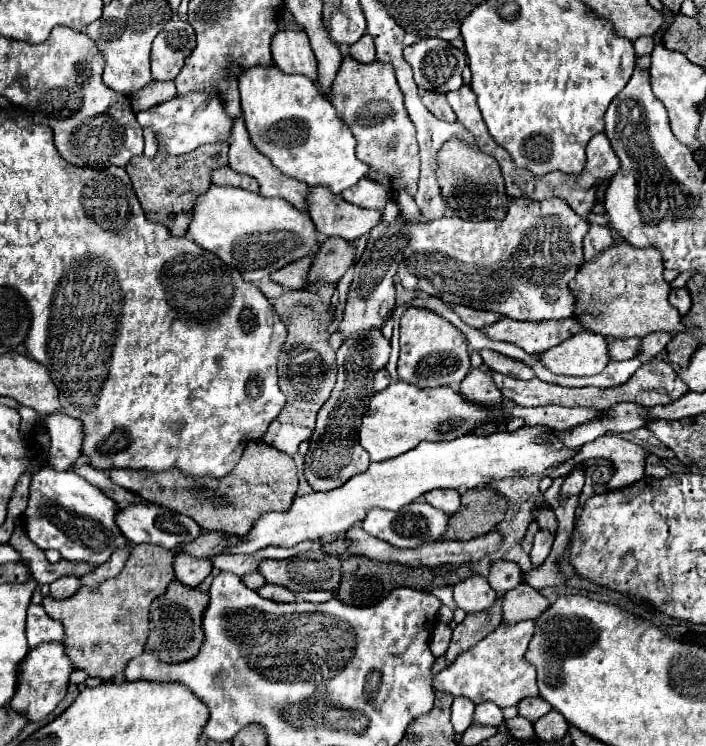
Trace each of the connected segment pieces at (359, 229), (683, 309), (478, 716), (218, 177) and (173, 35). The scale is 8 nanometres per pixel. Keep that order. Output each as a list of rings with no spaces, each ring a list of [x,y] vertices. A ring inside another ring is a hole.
[[[312,187],[308,197],[310,219],[316,229],[328,237],[356,241],[382,221],[382,211],[352,207],[340,195],[332,195],[324,187]]]
[[[686,287],[682,289],[672,289],[670,291],[670,303],[680,311],[680,315],[686,315],[690,309],[690,293]]]
[[[480,703],[476,705],[476,711],[474,711],[474,719],[472,723],[474,725],[488,725],[488,727],[498,727],[504,719],[502,717],[502,711],[500,707],[496,707],[494,703]]]
[[[218,167],[218,169],[214,169],[214,171],[212,171],[212,183],[214,183],[214,185],[240,187],[240,189],[258,193],[258,183],[256,183],[256,179],[252,179],[252,177],[248,177],[248,175],[242,175],[242,173],[236,173],[236,171],[232,171],[230,167]]]
[[[168,21],[152,43],[152,77],[156,81],[176,79],[194,45],[196,37],[188,21]]]

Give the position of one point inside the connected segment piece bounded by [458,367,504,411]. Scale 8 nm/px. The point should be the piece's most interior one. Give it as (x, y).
(477, 386)

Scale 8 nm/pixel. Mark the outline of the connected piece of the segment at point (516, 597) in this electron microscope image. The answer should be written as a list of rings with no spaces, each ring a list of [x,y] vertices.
[[[520,585],[502,595],[502,623],[516,625],[526,619],[538,619],[550,607],[548,599],[530,585]]]

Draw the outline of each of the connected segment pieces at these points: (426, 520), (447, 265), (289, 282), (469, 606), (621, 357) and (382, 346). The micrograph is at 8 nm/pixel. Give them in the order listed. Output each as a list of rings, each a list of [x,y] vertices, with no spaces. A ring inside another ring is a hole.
[[[410,503],[398,511],[370,509],[366,519],[362,521],[362,529],[368,535],[382,539],[394,547],[418,547],[426,541],[436,541],[442,537],[446,527],[448,527],[448,515],[444,511],[438,511],[436,507],[432,507],[428,503]]]
[[[510,199],[506,217],[500,225],[492,219],[464,221],[458,217],[440,217],[414,229],[409,227],[408,245],[404,249],[404,259],[400,261],[398,281],[404,289],[424,291],[432,297],[442,299],[444,303],[462,303],[518,321],[568,319],[574,315],[576,307],[576,297],[572,295],[568,285],[584,263],[582,239],[588,233],[588,227],[590,223],[576,215],[564,199]]]
[[[302,257],[298,261],[292,261],[288,263],[286,267],[282,267],[280,271],[272,273],[270,279],[280,283],[282,287],[286,289],[304,289],[306,287],[306,277],[308,277],[308,271],[310,271],[310,265],[312,265],[312,257]]]
[[[474,575],[454,587],[456,607],[464,609],[466,613],[486,611],[496,603],[496,599],[498,599],[496,591],[488,585],[486,577],[482,575]]]
[[[610,339],[608,341],[608,355],[614,361],[626,361],[636,357],[640,349],[640,339]]]
[[[376,329],[364,339],[348,339],[338,349],[338,383],[318,413],[316,429],[310,439],[310,449],[304,457],[306,479],[314,491],[330,491],[342,487],[352,475],[364,473],[370,465],[368,453],[358,445],[358,429],[362,415],[368,411],[368,397],[372,395],[372,379],[378,369],[388,363],[390,341]]]

